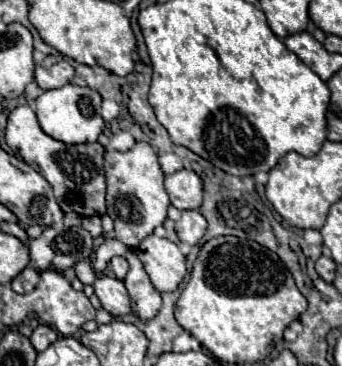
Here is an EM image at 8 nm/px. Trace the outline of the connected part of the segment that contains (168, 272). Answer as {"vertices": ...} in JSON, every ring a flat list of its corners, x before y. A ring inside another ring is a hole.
{"vertices":[[150,235,136,247,136,255,158,291,174,291,186,277,186,257,168,239]]}

